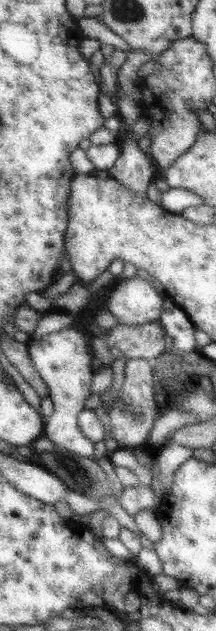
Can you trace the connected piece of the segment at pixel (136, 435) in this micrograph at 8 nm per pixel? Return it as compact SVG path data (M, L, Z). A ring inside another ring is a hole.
M128 359L125 373L120 398L113 403L107 415L111 426L109 436L117 441L118 448L130 450L133 447L146 447L148 436L162 407L155 401L155 389L153 389L155 373L148 359Z

